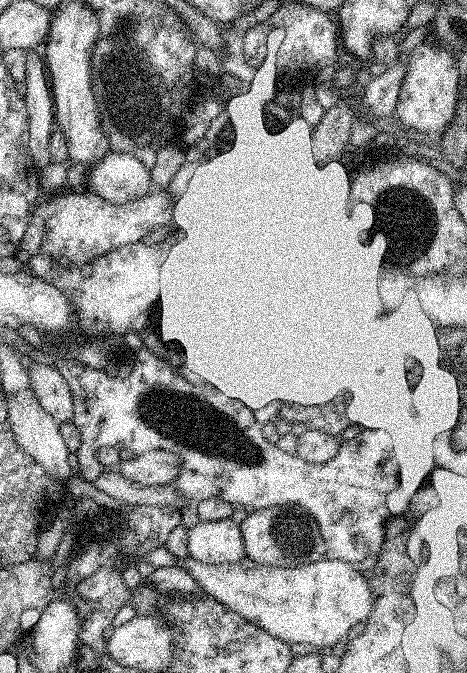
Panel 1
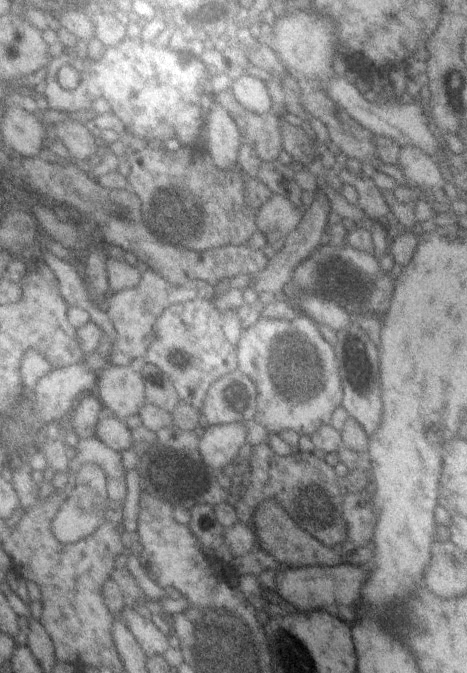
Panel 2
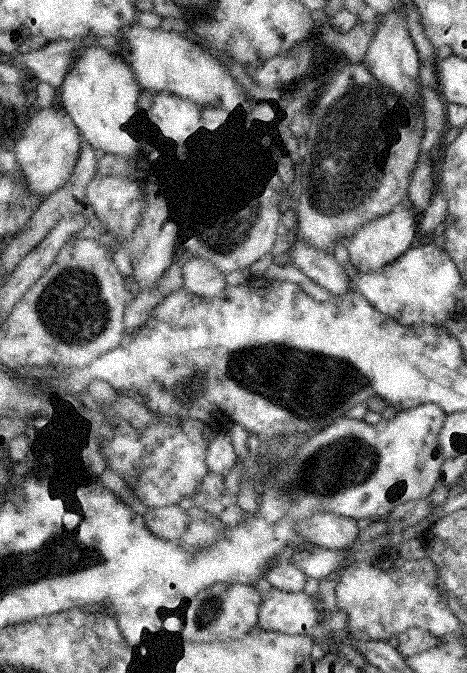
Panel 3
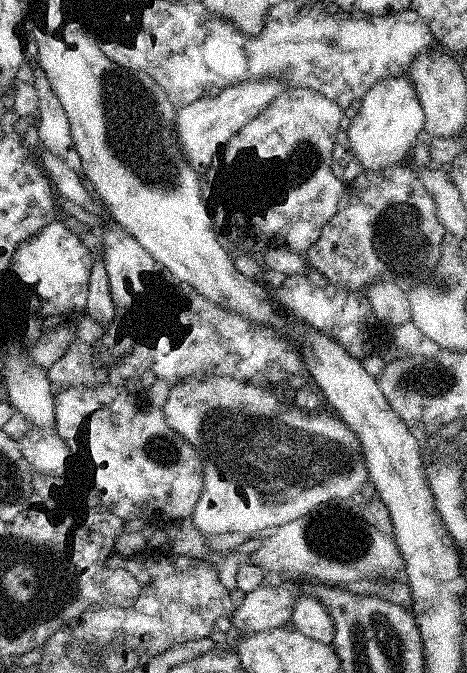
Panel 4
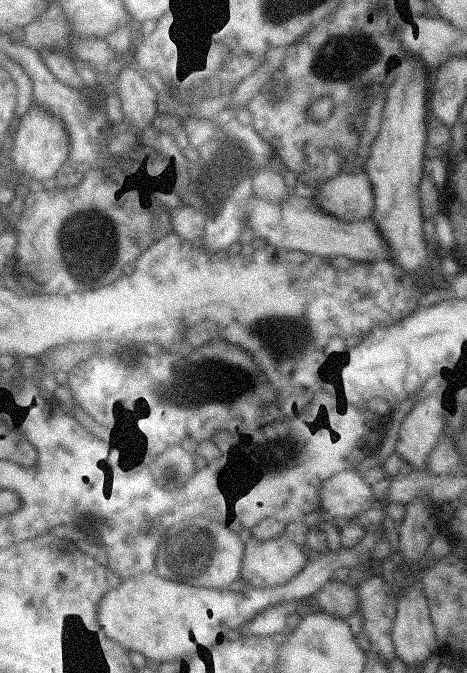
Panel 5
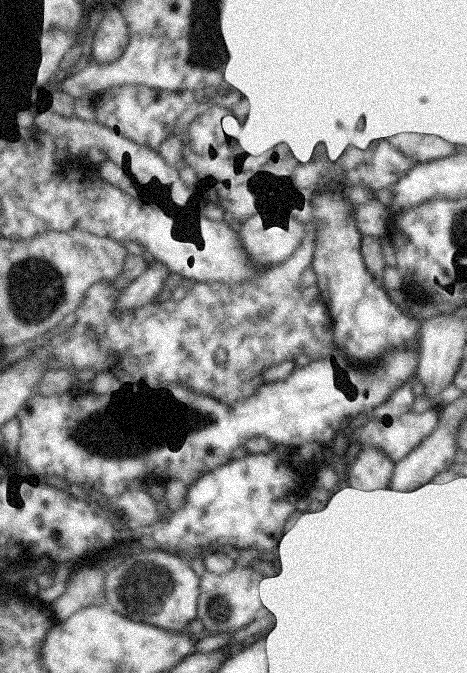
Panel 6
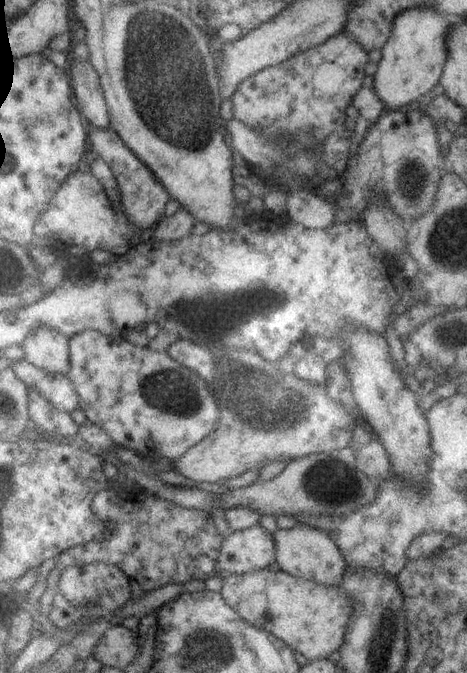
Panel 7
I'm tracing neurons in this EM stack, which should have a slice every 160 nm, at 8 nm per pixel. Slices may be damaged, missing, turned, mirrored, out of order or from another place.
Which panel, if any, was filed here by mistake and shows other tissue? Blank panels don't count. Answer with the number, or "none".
2

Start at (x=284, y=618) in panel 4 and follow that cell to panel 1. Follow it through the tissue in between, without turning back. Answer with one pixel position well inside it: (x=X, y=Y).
(x=219, y=542)

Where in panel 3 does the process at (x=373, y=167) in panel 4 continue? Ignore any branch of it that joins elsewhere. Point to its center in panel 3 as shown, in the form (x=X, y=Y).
(x=99, y=92)

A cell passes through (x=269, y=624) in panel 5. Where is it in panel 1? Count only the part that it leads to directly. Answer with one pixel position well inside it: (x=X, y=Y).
(x=167, y=581)

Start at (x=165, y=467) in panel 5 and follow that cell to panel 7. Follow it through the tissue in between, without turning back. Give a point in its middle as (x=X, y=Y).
(x=373, y=459)

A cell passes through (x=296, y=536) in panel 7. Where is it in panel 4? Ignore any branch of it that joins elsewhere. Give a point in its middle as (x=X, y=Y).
(x=309, y=618)

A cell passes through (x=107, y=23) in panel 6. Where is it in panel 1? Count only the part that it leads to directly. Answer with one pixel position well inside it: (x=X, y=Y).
(x=297, y=42)

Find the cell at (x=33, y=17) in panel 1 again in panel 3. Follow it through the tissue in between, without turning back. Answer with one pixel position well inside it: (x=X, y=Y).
(x=460, y=82)

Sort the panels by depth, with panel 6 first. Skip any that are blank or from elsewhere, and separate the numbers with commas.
6, 5, 1, 3, 7, 4

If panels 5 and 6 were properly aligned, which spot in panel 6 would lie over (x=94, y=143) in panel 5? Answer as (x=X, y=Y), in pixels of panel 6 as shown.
(x=36, y=183)

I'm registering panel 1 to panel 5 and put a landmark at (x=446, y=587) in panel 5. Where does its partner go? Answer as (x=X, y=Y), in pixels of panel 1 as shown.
(x=37, y=566)

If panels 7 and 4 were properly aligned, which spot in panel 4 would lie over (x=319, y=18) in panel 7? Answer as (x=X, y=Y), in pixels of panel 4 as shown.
(x=296, y=71)

